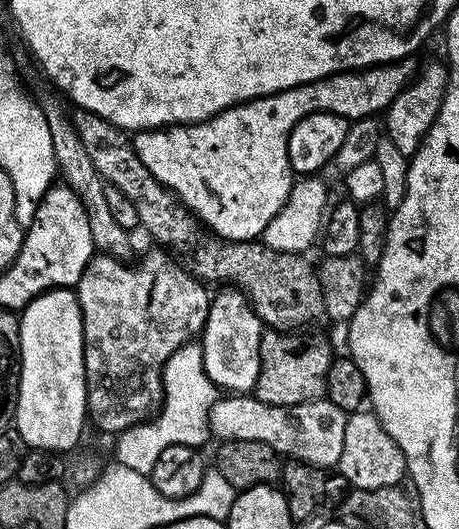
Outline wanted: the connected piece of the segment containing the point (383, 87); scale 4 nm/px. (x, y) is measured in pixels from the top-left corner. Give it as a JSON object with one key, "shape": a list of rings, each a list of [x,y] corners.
{"shape":[[[407,58],[395,63],[386,63],[380,67],[366,67],[359,71],[341,71],[338,75],[328,75],[319,81],[295,85],[291,89],[283,89],[258,99],[252,99],[246,103],[240,103],[202,123],[187,123],[179,127],[158,127],[152,131],[138,131],[132,136],[134,151],[158,181],[163,186],[168,187],[203,222],[212,234],[231,242],[256,240],[258,237],[264,236],[267,225],[275,217],[275,213],[279,213],[279,209],[283,209],[283,205],[287,201],[295,182],[295,173],[291,169],[289,158],[287,157],[287,141],[291,137],[291,129],[295,129],[295,125],[299,125],[299,121],[303,121],[303,117],[311,117],[311,113],[335,113],[339,117],[350,121],[369,116],[380,116],[388,111],[391,101],[395,101],[395,97],[399,97],[399,93],[403,93],[403,89],[408,87],[410,79],[415,74],[415,63],[413,67],[413,62],[412,58]]]}

